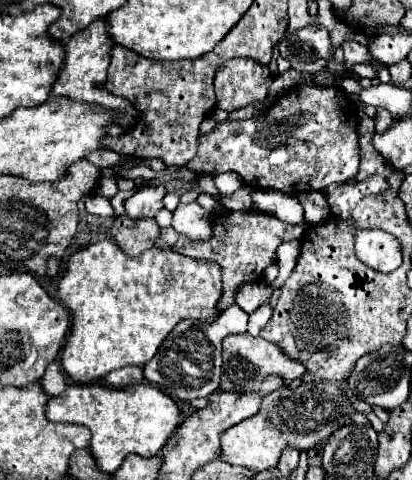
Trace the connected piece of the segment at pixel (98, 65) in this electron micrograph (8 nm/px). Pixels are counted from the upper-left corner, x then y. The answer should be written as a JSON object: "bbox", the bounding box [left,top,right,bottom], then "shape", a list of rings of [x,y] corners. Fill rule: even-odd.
{"bbox":[52,18,132,114],"shape":[[[104,18],[92,22],[90,26],[86,26],[84,30],[76,32],[74,36],[70,36],[70,40],[64,44],[64,62],[58,70],[56,82],[52,84],[52,96],[60,96],[60,98],[68,98],[74,102],[84,102],[84,104],[98,104],[104,108],[112,108],[124,114],[132,112],[132,104],[126,98],[116,98],[110,96],[108,90],[104,90],[104,80],[106,80],[106,72],[108,72],[108,64],[110,64],[110,48],[114,46],[112,38],[108,38],[106,26],[104,26]]]}

